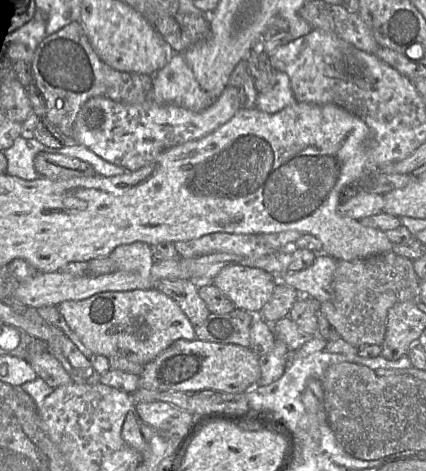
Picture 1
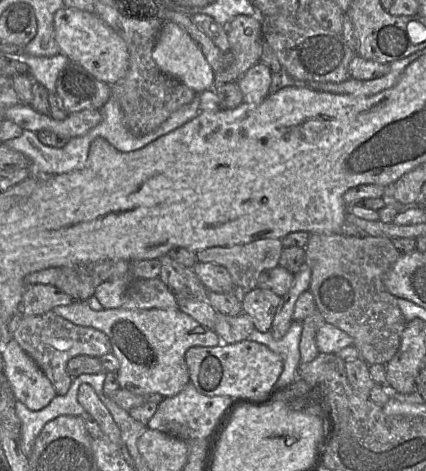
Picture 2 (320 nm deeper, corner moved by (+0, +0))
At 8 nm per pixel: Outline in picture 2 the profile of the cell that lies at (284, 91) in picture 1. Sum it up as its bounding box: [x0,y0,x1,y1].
[238,61,272,104]

